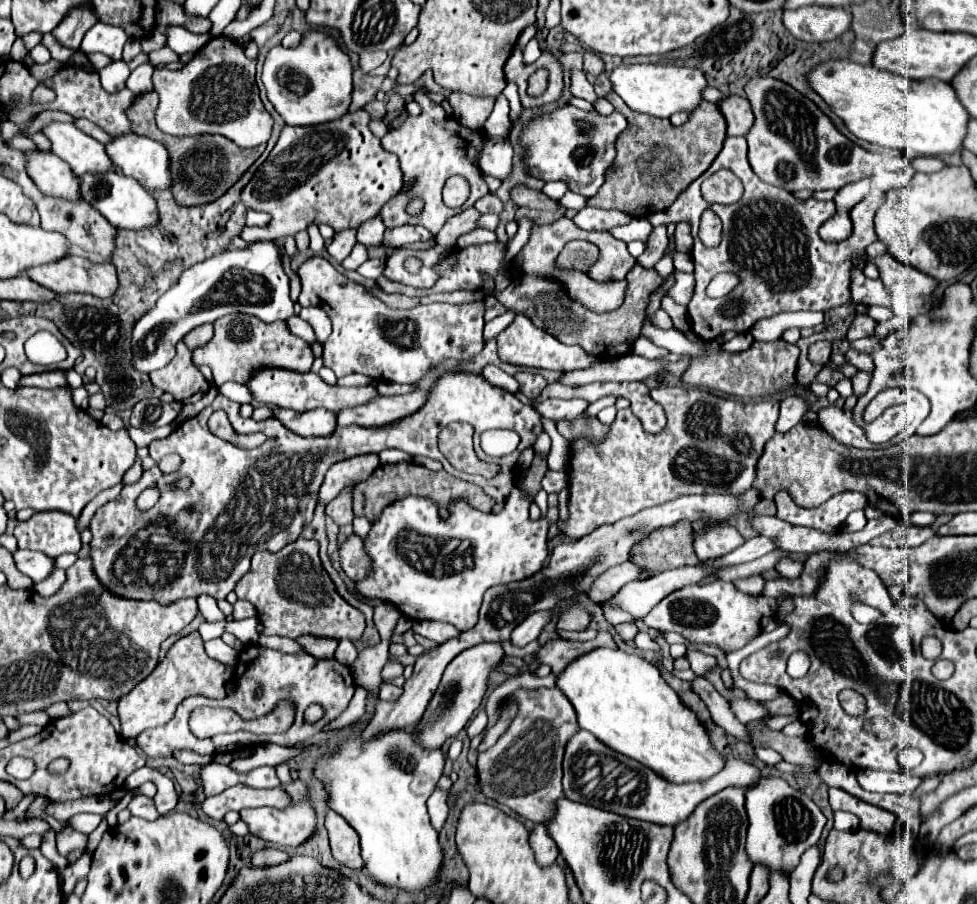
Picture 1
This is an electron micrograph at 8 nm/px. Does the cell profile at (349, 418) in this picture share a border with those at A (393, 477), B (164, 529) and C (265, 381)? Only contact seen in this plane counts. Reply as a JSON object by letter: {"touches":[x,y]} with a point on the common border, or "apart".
{"A":"apart","B":{"touches":[386,423]},"C":{"touches":[357,405]}}

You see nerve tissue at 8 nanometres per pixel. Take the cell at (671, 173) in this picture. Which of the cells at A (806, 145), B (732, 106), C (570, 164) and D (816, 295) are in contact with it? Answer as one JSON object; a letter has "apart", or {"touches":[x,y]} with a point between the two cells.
{"A":"apart","B":{"touches":[723,118]},"C":{"touches":[614,153]},"D":{"touches":[691,182]}}

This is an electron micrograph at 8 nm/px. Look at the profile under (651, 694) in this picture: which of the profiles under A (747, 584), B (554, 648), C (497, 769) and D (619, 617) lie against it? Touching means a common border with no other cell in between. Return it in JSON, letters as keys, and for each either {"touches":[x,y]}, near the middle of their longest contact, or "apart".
{"A":"apart","B":{"touches":[581,655]},"C":{"touches":[570,704]},"D":"apart"}

